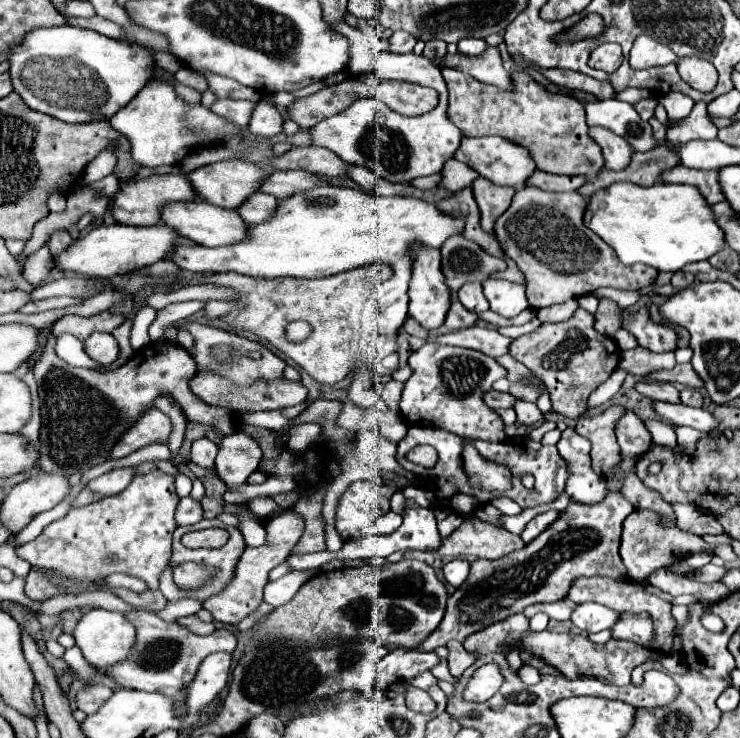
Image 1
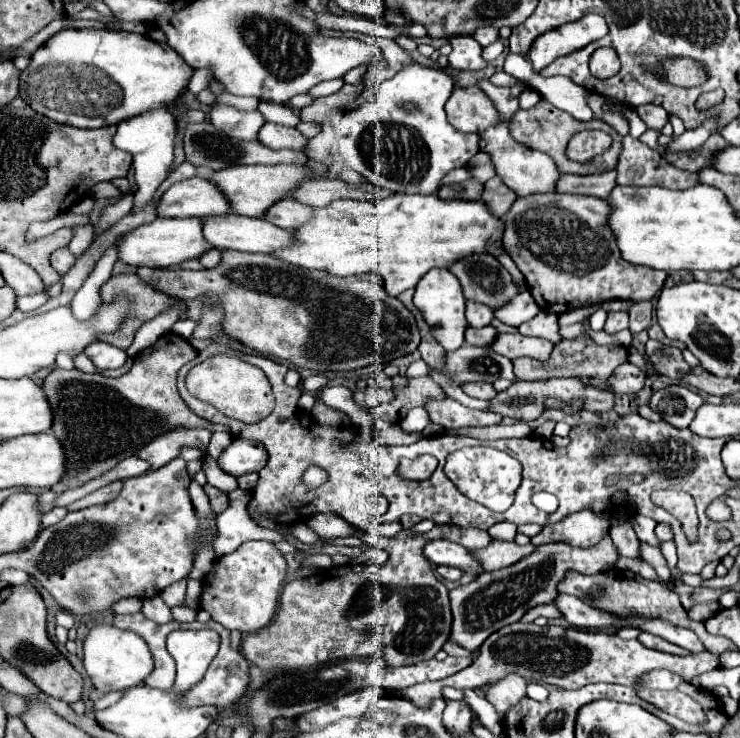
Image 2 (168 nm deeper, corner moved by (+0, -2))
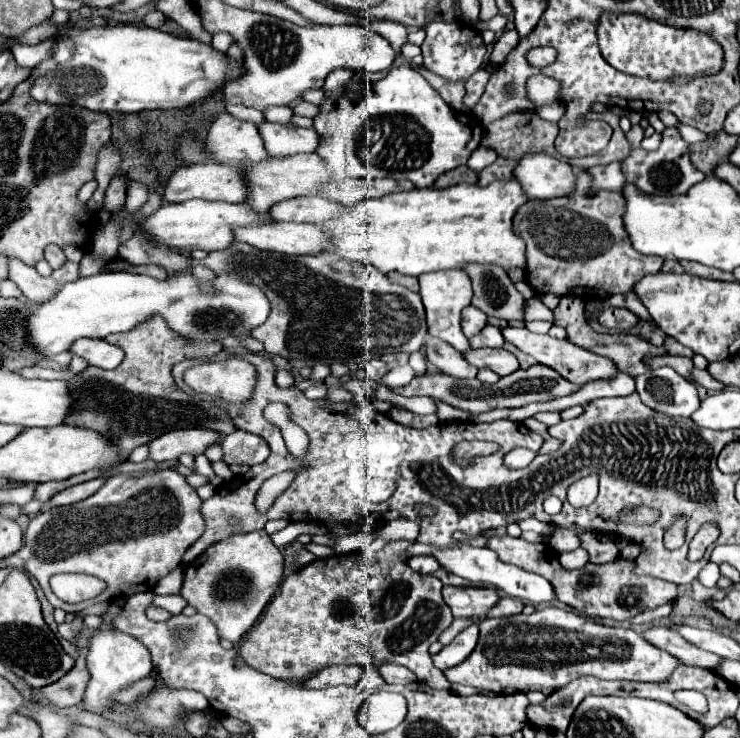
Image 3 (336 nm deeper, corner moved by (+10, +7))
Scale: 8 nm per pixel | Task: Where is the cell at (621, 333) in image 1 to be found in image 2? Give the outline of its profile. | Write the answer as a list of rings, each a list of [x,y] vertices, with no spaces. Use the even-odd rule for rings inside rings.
[[[649,301],[633,303],[627,309],[627,313],[631,317],[629,329],[631,329],[633,335],[639,333],[639,331],[643,331],[643,329],[649,329],[649,325],[651,325],[651,309],[653,309],[653,305]]]

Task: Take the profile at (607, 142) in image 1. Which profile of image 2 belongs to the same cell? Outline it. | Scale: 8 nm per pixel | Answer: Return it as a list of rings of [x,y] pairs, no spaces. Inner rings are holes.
[[[625,135],[623,151],[617,165],[619,185],[657,185],[665,189],[683,191],[697,185],[697,173],[689,173],[671,165],[663,153],[649,149],[639,139]]]

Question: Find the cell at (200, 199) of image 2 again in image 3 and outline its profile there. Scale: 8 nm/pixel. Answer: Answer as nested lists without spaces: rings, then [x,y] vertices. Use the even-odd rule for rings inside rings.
[[[207,162],[207,164],[195,164],[195,166],[183,166],[173,172],[165,186],[163,202],[185,202],[191,198],[201,198],[201,200],[211,200],[211,202],[229,202],[229,204],[239,204],[247,196],[247,188],[243,182],[241,168],[229,166],[229,164],[219,164],[219,162]]]

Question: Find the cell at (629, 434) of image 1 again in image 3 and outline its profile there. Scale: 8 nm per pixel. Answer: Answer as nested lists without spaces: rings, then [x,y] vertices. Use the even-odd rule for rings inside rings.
[[[533,364],[527,370],[515,370],[509,376],[499,378],[495,384],[483,384],[477,378],[473,380],[453,380],[451,376],[437,374],[437,376],[415,376],[407,386],[395,388],[401,396],[431,396],[435,400],[445,400],[447,404],[453,404],[455,408],[467,410],[469,414],[481,414],[493,408],[519,408],[531,402],[549,402],[561,396],[569,396],[579,390],[577,384],[569,384],[567,380],[561,380],[553,368],[545,368],[541,364]]]

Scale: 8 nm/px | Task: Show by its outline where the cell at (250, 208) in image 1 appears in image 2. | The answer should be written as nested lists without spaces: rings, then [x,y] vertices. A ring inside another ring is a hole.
[[[283,199],[283,201],[277,201],[265,213],[265,221],[271,221],[273,225],[283,229],[299,229],[299,225],[305,225],[311,219],[313,211],[315,211],[313,207],[303,205],[295,199]]]

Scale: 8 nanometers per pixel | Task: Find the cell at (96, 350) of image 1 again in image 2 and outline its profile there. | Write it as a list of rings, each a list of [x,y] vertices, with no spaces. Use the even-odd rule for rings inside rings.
[[[103,341],[91,343],[85,349],[85,355],[97,365],[97,369],[119,369],[127,361],[127,353],[123,349],[103,343]]]

